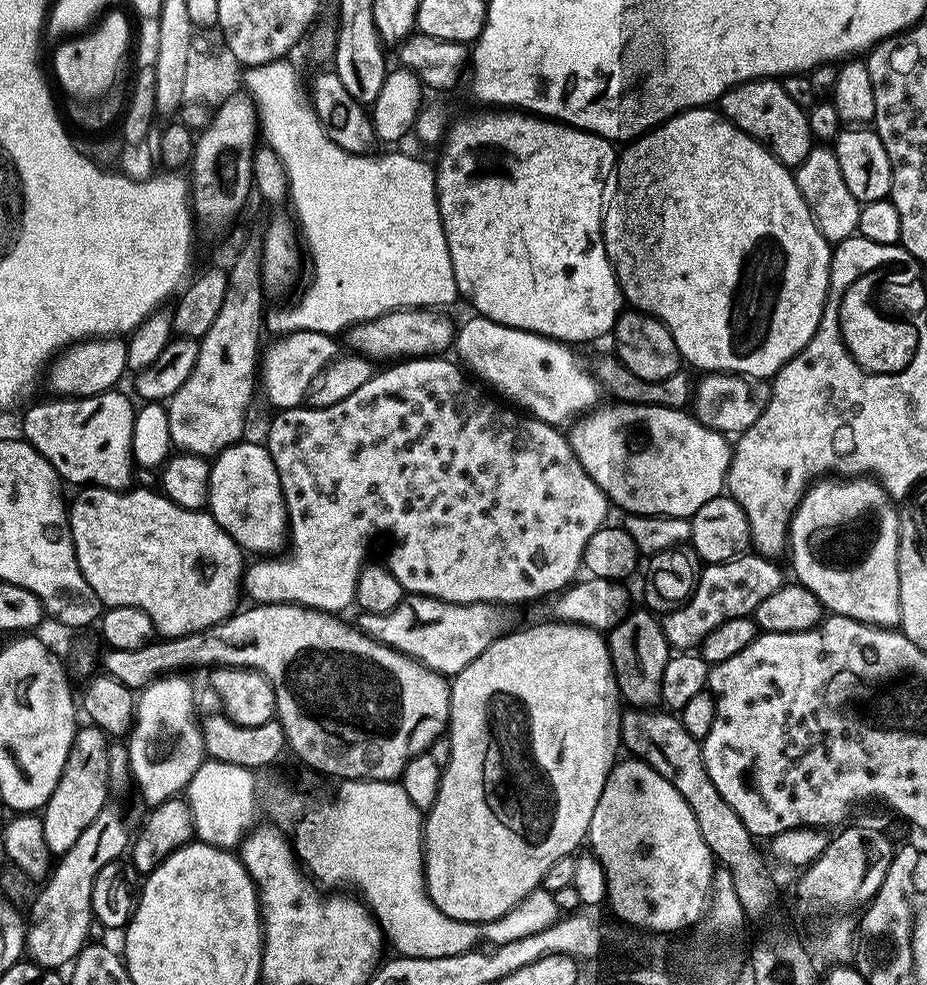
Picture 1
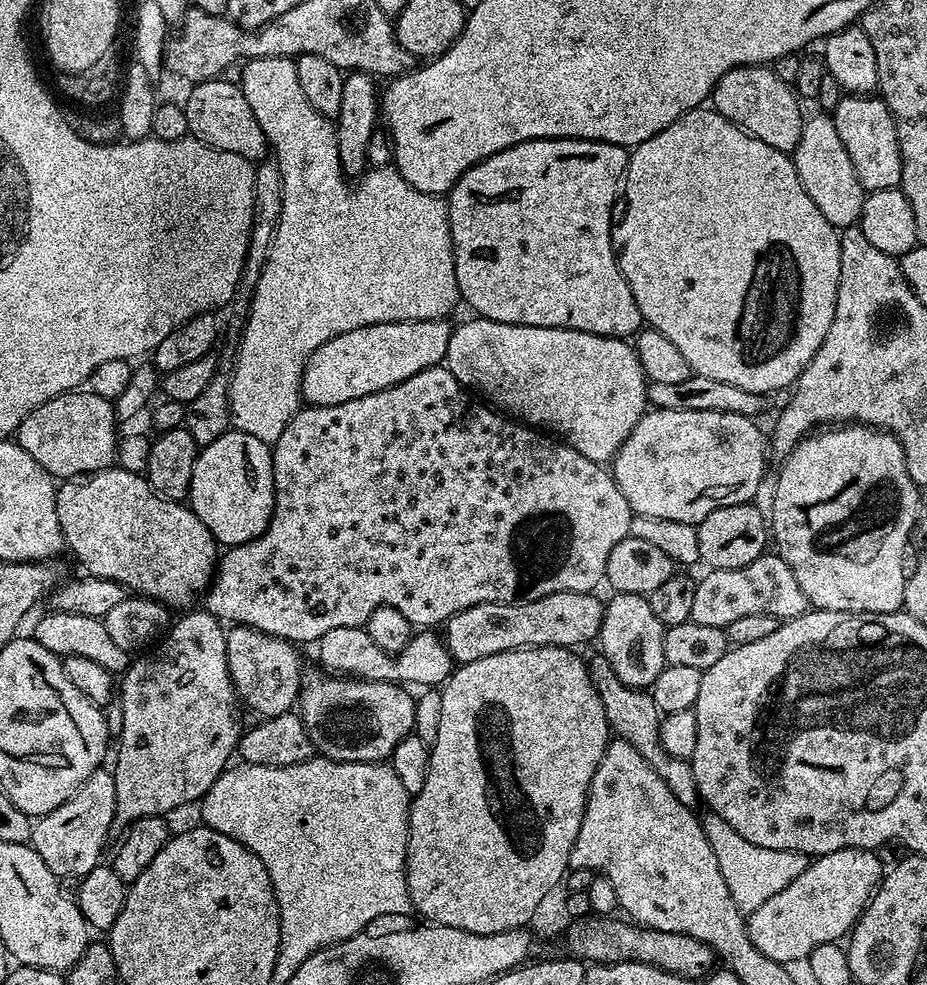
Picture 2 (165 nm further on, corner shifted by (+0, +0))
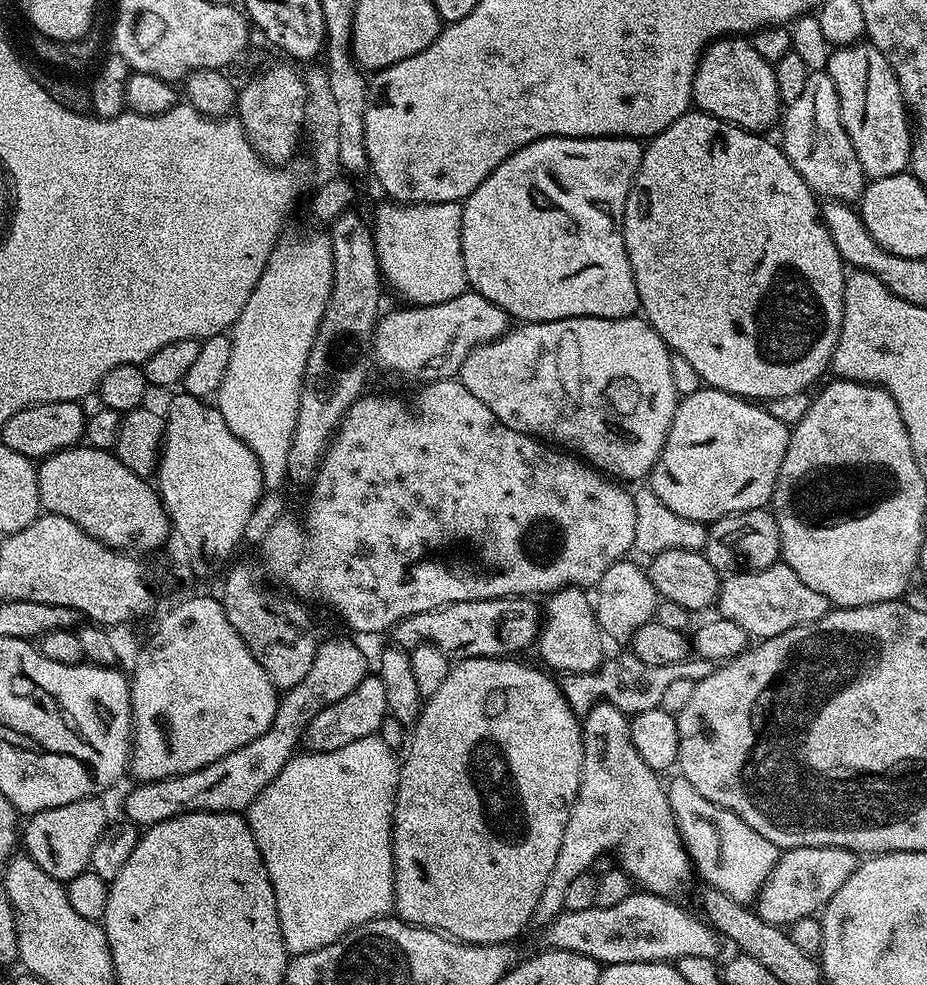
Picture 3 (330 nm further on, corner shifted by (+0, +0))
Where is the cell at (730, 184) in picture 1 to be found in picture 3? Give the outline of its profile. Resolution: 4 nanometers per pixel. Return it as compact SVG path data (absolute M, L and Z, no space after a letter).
M689 110L684 115L678 117L673 124L666 126L666 130L662 130L657 136L651 137L647 141L644 148L644 157L640 160L640 165L636 171L636 176L632 179L630 186L630 194L626 198L626 210L624 211L624 245L626 246L626 254L628 261L632 267L634 274L634 282L638 286L638 298L640 299L640 312L645 320L652 325L652 329L656 331L664 339L664 343L675 355L686 358L686 362L690 362L690 366L694 366L694 370L698 370L701 381L707 387L717 388L723 392L728 392L732 396L743 396L753 402L767 402L774 398L782 398L786 394L798 394L799 392L807 392L813 386L812 383L819 378L825 371L829 371L832 363L832 355L836 349L836 343L840 337L842 330L842 318L844 317L844 281L846 279L846 265L844 260L838 254L838 246L834 246L834 238L830 238L830 230L824 224L821 205L818 203L818 197L812 188L802 178L802 174L798 174L798 170L794 170L794 166L790 162L790 158L786 158L783 147L779 143L771 144L769 137L764 134L747 132L745 128L739 128L733 124L722 122L718 118L714 118L710 114L699 110Z

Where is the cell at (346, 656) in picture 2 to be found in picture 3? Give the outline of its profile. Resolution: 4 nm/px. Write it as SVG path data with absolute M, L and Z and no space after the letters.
M328 640L325 644L323 641L316 649L314 662L310 662L306 678L279 697L274 722L270 722L266 734L234 750L234 754L226 754L226 758L218 758L218 762L202 766L202 770L197 772L137 783L137 788L124 800L124 812L128 815L125 817L141 829L146 829L184 812L243 813L258 798L258 794L262 794L262 790L266 790L266 786L282 774L282 766L286 766L286 762L301 747L304 731L306 726L310 726L314 714L326 710L328 704L346 698L346 694L358 687L369 672L368 660L358 645L348 640Z

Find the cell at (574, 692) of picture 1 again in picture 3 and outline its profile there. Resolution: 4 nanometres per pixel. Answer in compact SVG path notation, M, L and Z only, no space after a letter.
M470 657L453 663L442 686L438 686L436 693L423 701L420 717L416 719L406 744L408 753L402 756L400 765L396 805L392 815L392 891L395 915L408 924L443 932L461 944L507 944L515 941L515 936L524 927L529 927L534 906L538 906L538 898L542 898L542 886L546 886L546 878L550 878L550 870L554 870L554 862L558 862L562 834L566 834L566 822L570 818L570 810L576 801L582 778L584 729L581 717L572 713L560 692L559 683L547 671L539 672L518 661L516 658Z

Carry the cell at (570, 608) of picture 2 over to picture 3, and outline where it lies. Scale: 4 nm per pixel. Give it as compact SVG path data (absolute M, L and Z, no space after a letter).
M499 596L493 600L467 600L444 608L403 619L390 630L391 640L405 650L420 644L433 644L450 660L459 662L470 657L512 658L523 648L537 643L542 627L542 608L527 596Z

